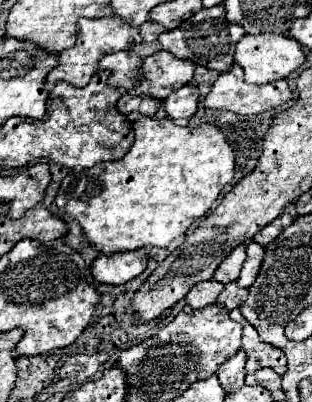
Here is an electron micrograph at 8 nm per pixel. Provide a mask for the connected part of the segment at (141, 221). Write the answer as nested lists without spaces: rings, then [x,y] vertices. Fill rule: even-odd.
[[[128,118],[134,130],[134,144],[128,154],[114,162],[100,162],[86,172],[70,172],[56,194],[56,206],[74,218],[90,246],[102,254],[114,254],[122,250],[136,250],[146,246],[168,246],[174,238],[182,236],[194,220],[204,216],[222,188],[234,176],[234,152],[228,146],[224,134],[212,124],[200,124],[196,128],[178,126],[170,118]]]

